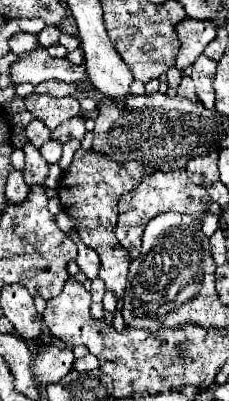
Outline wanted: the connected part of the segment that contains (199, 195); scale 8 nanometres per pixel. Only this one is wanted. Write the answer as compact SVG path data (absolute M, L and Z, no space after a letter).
M185 168L169 170L169 172L157 170L153 174L147 174L143 178L143 182L139 184L139 188L135 188L133 192L129 192L127 196L121 198L115 236L117 236L119 244L129 252L131 260L135 260L135 256L141 254L141 236L143 236L145 224L153 216L163 214L163 212L179 212L179 214L189 214L201 222L203 214L207 210L209 210L209 194L205 192L205 188L201 188L189 180Z

